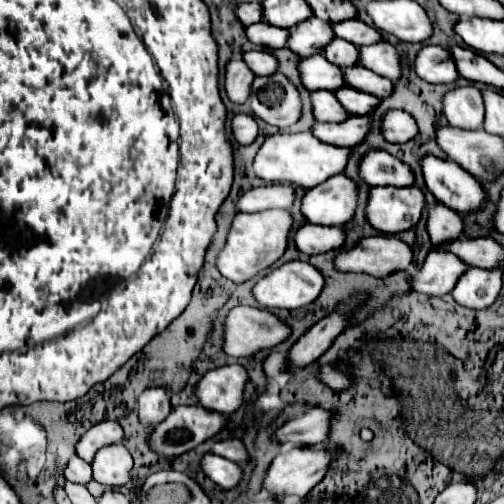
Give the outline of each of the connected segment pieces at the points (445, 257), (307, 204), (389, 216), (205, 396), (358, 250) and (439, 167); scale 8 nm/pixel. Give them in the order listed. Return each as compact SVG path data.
M432 249L422 265L422 269L412 277L412 289L426 295L442 297L454 289L460 275L468 271L468 263L464 263L458 255L446 249Z
M338 173L306 193L302 199L302 213L310 223L346 225L352 221L356 205L358 183L344 173Z
M374 187L370 191L366 217L382 233L412 229L424 209L424 193L418 187Z
M226 365L214 369L204 375L200 385L196 387L196 397L202 407L220 411L220 413L234 413L244 403L244 389L248 383L248 371L242 365Z
M392 235L364 237L354 249L338 253L334 263L340 271L368 273L384 279L392 273L404 271L412 263L412 247Z
M424 157L422 169L428 189L446 207L456 213L474 213L484 207L486 191L456 163L438 157Z

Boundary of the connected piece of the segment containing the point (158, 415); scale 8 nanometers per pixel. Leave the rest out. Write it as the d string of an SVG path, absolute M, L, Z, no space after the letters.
M160 387L146 389L142 393L142 397L138 399L138 417L140 417L142 423L148 423L148 425L162 423L162 419L168 417L170 409L172 409L170 407L170 397Z

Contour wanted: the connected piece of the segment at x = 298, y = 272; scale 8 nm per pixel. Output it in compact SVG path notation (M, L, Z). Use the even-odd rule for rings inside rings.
M288 261L256 283L254 297L266 309L300 309L314 303L322 289L324 277L314 265Z

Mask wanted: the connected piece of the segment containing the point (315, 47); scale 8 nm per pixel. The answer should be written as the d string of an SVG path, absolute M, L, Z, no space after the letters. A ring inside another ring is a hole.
M312 17L312 19L298 23L298 27L290 29L288 49L298 53L300 57L310 57L310 55L322 53L324 47L328 43L332 43L334 37L336 35L334 35L334 29L330 23L326 23L318 17Z

